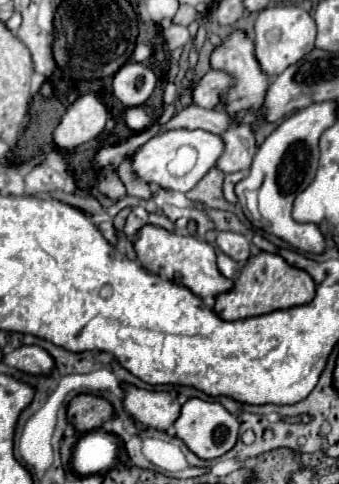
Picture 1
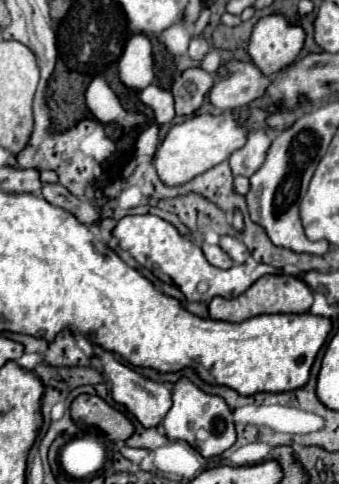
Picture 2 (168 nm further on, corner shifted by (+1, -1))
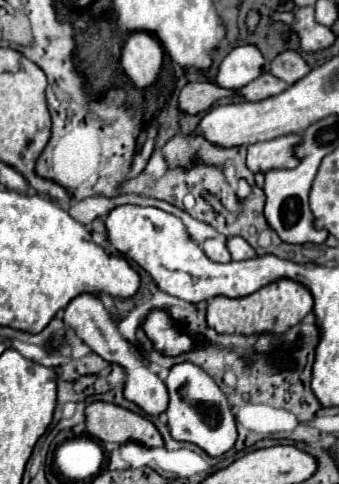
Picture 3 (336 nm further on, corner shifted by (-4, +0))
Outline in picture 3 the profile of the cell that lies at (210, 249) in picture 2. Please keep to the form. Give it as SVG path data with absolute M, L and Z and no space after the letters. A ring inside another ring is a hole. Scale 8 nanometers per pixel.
M217 238L205 240L205 242L201 244L201 248L203 248L203 252L205 252L213 262L229 262L229 260L231 260L231 254L229 254L225 242L221 242L221 240L217 240Z

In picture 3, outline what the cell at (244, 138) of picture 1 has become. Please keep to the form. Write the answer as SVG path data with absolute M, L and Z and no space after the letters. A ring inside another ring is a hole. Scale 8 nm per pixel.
M287 134L265 142L255 142L247 152L247 166L253 172L269 172L277 168L295 168L299 158L295 156L295 146L301 144L299 134Z

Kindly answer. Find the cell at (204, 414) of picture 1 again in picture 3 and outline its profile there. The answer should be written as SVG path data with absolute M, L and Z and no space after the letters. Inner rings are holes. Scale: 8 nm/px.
M193 362L173 364L169 368L169 376L165 380L169 392L169 406L165 410L169 418L169 430L175 440L191 442L205 450L209 456L221 456L233 448L237 440L235 418L231 414L231 406L225 394L215 386L213 378Z

